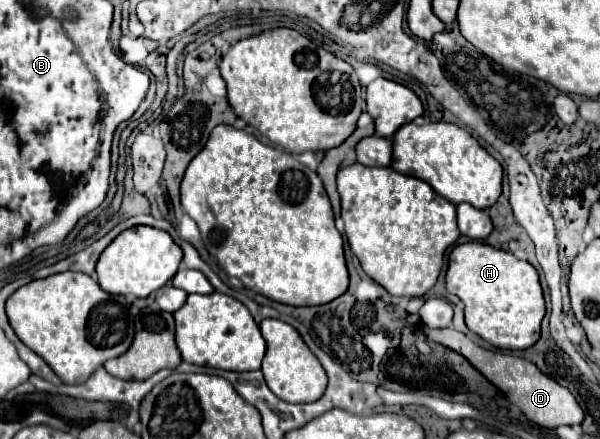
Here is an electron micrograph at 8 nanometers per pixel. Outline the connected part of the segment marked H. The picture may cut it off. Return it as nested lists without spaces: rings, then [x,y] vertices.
[[[484,242],[458,244],[450,252],[448,270],[446,270],[446,290],[458,296],[466,304],[464,308],[466,326],[488,344],[502,350],[526,350],[538,342],[540,322],[544,318],[544,296],[542,296],[542,286],[538,282],[538,272],[530,262],[518,260],[514,254]]]

